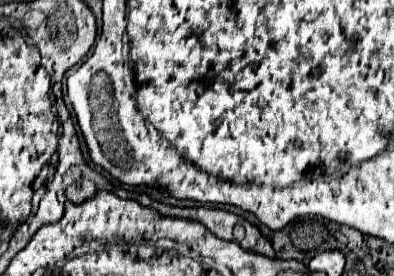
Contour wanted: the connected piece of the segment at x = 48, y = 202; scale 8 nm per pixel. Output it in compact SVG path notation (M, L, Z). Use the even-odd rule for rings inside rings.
M56 172L54 180L46 184L46 194L38 204L38 214L34 214L34 222L42 222L42 226L46 224L46 218L54 218L56 222L62 218L62 208L64 208L64 200L68 200L66 194L62 194L62 176L60 172Z

